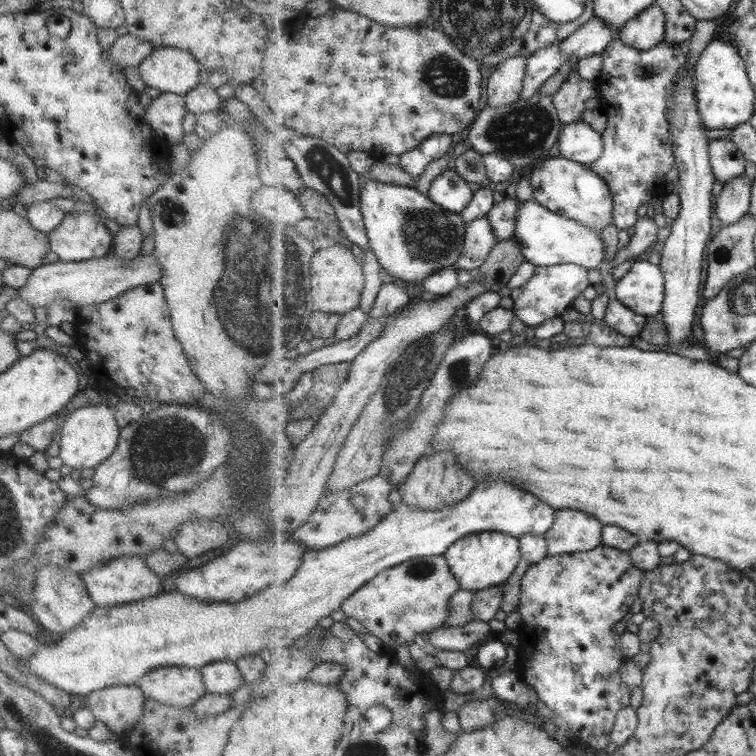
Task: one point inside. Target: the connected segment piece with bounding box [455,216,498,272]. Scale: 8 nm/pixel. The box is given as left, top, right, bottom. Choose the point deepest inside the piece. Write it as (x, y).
(480, 239)

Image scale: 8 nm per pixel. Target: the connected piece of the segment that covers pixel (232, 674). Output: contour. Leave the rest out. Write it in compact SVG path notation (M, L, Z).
M215 661L200 669L205 692L210 696L230 695L244 682L235 661Z

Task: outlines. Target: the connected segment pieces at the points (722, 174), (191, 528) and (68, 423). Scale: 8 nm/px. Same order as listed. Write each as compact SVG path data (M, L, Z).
M715 139L710 142L711 164L716 180L723 183L745 175L745 156L733 140Z
M197 520L189 524L181 523L181 527L177 527L172 540L179 553L186 558L193 558L211 548L221 546L227 540L227 532L215 520Z
M102 402L97 406L83 406L71 411L62 422L61 436L59 438L58 455L65 466L80 470L82 468L95 468L103 462L114 450L119 439L120 429L113 416L112 403Z

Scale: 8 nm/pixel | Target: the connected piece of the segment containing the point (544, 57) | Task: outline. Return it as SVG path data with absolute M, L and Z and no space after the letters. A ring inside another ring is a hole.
M561 43L547 48L539 48L527 57L525 86L521 93L522 100L530 100L539 94L539 88L563 66L566 58L561 50Z

